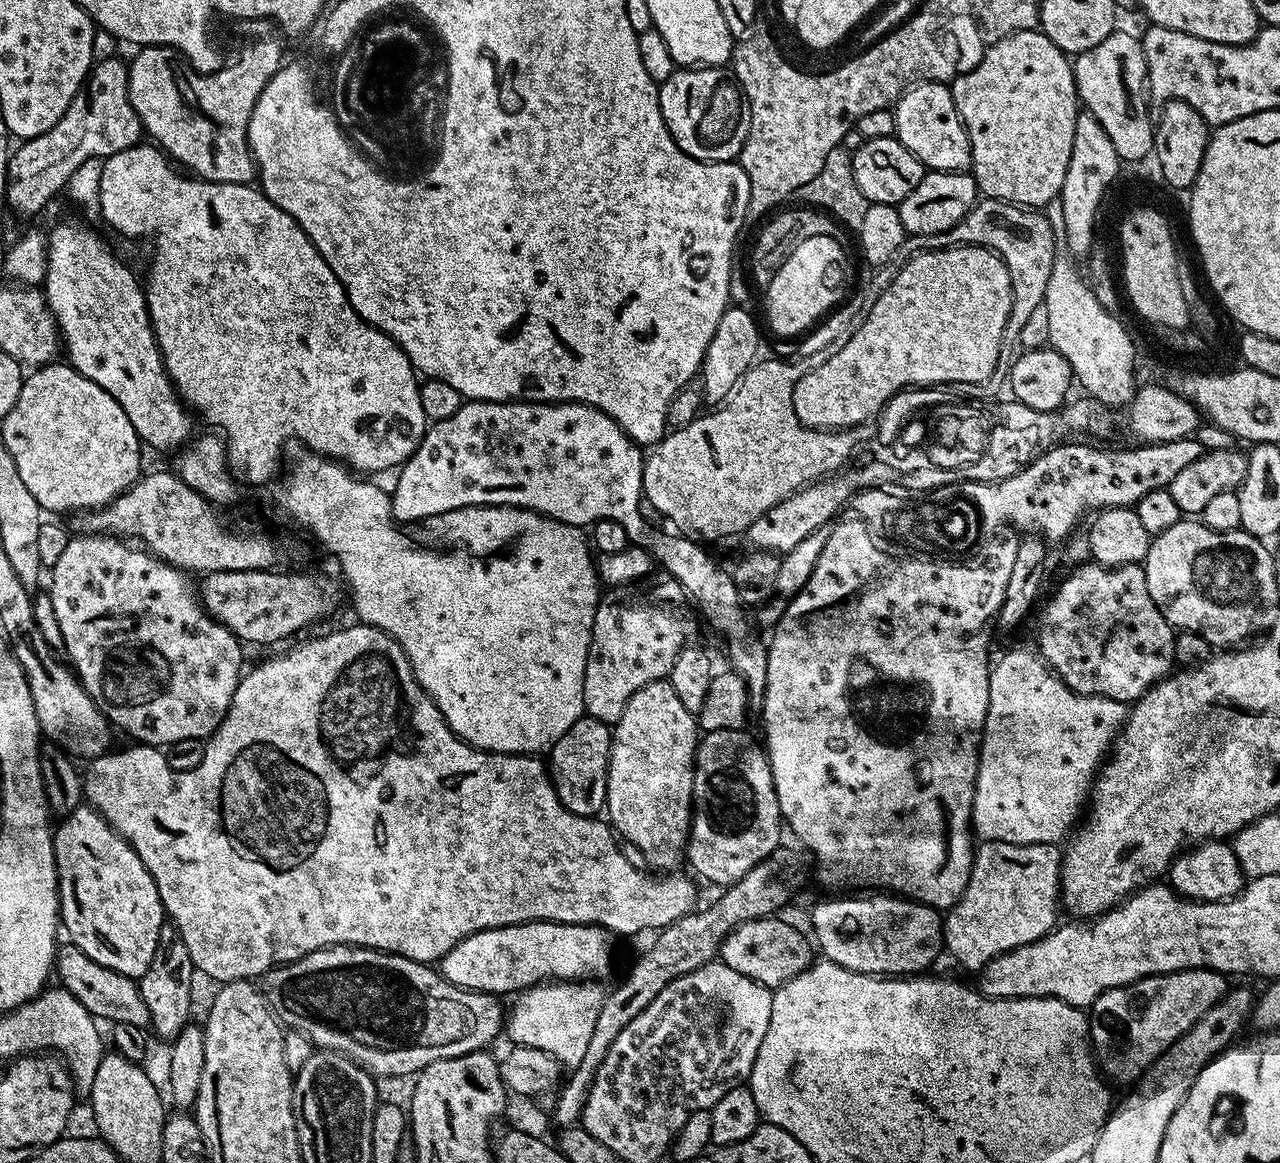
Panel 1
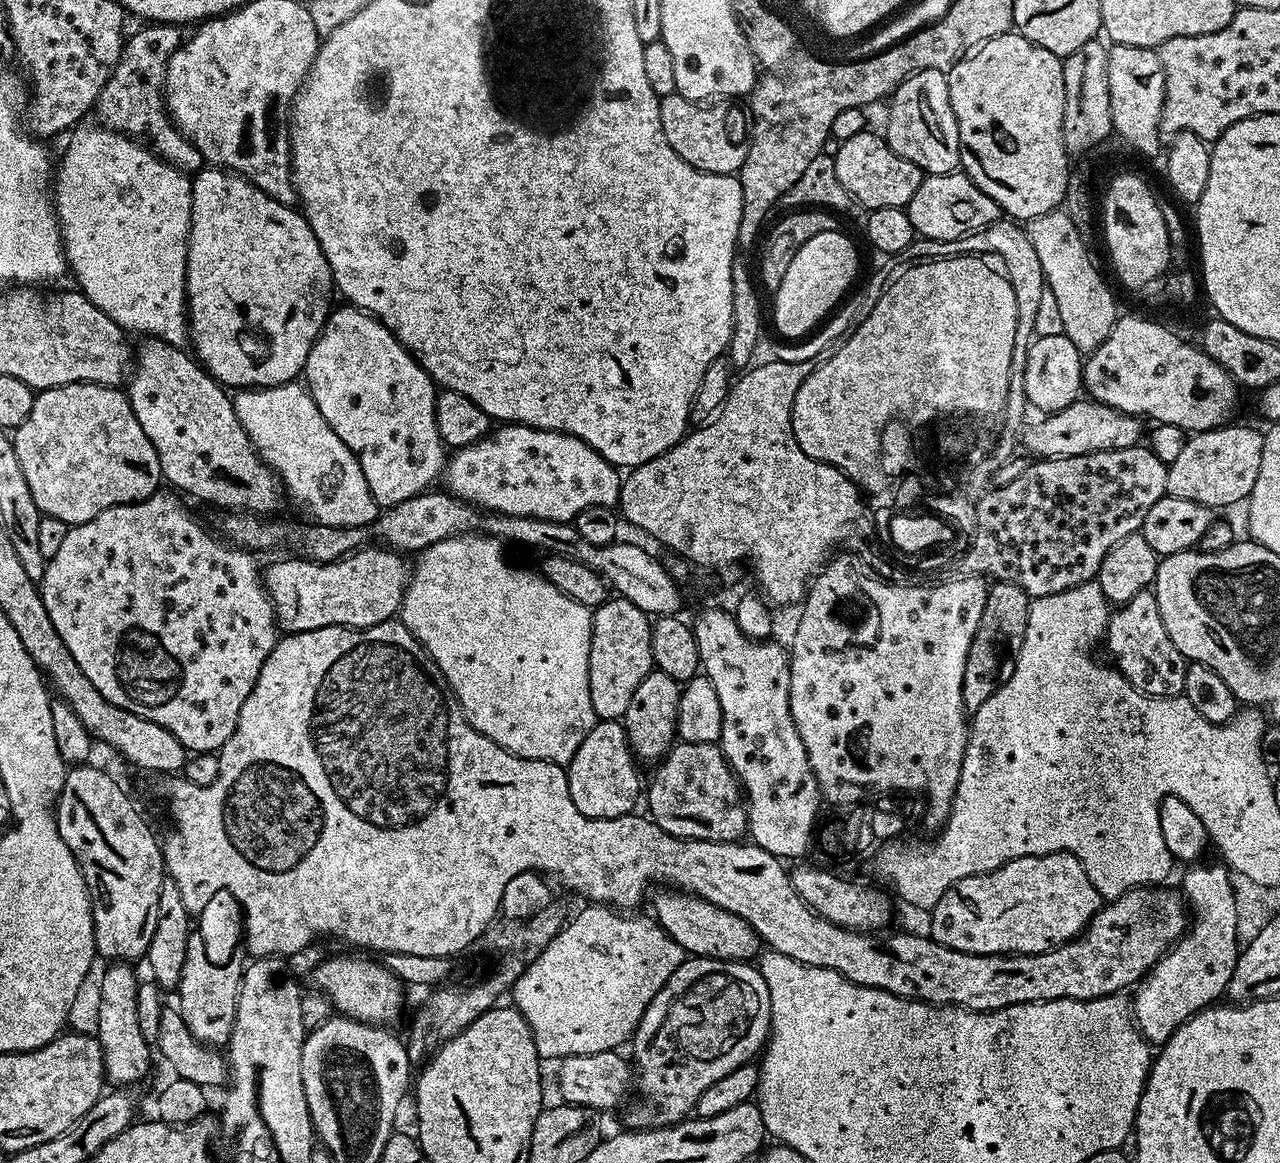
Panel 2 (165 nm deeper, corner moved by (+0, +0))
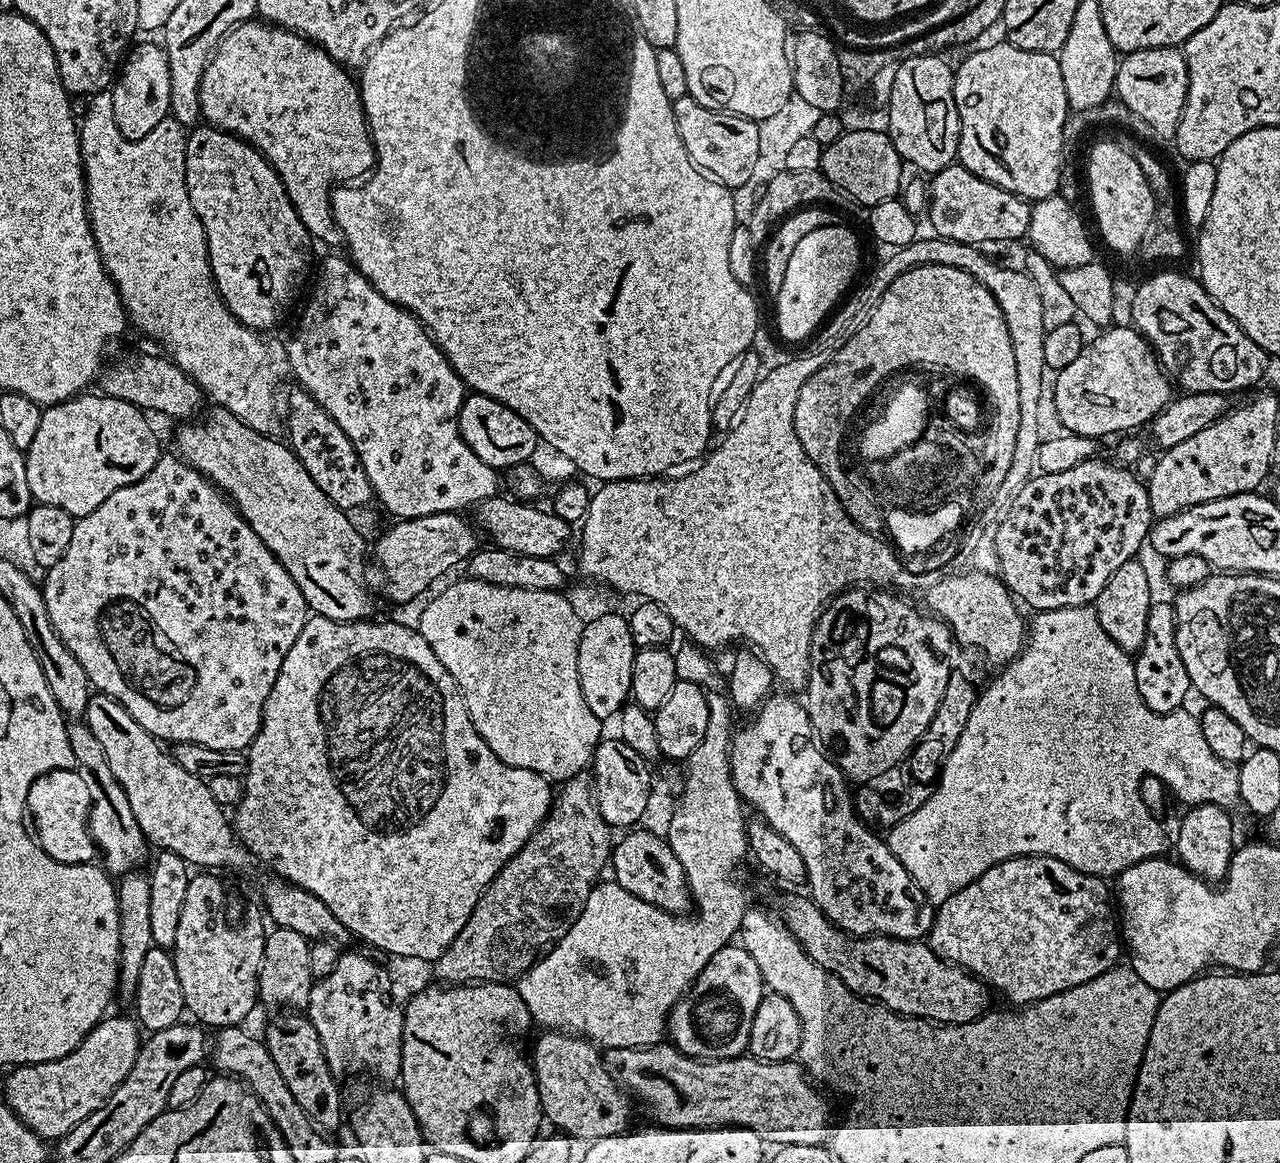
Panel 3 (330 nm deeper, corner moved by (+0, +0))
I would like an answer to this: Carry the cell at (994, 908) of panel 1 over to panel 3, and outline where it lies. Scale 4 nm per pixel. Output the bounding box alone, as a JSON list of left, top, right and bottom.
[926,856,1122,1005]

